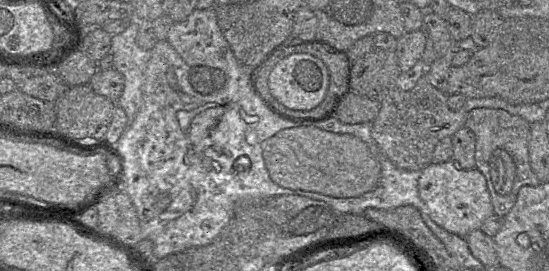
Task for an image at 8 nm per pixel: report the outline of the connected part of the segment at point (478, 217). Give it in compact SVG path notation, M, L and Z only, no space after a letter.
M453 160L432 162L421 170L418 192L431 219L447 231L462 237L480 229L482 223L495 214L484 175L477 168L461 169Z

